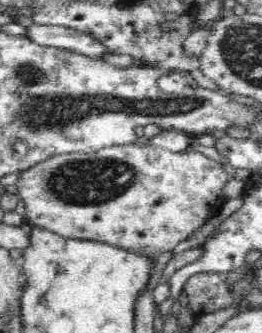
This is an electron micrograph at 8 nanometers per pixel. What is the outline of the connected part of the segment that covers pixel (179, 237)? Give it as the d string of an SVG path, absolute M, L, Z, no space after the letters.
M132 142L118 146L104 147L101 151L90 154L82 154L81 152L66 153L65 155L58 155L58 157L47 159L34 167L29 167L27 170L21 170L16 186L18 187L18 194L25 202L26 212L23 215L23 225L28 225L29 230L33 226L36 226L66 239L100 242L108 246L120 247L132 254L144 254L148 260L155 262L162 253L172 251L180 241L188 239L194 231L198 231L202 225L206 225L208 219L214 219L220 213L222 205L230 199L226 195L226 185L228 185L230 179L231 177L228 177L228 173L224 170L222 164L206 157L206 155L202 155L202 153L198 153L198 151L194 151L194 149L190 149L186 153L170 153L159 150L150 144L145 147L139 147L139 145Z

